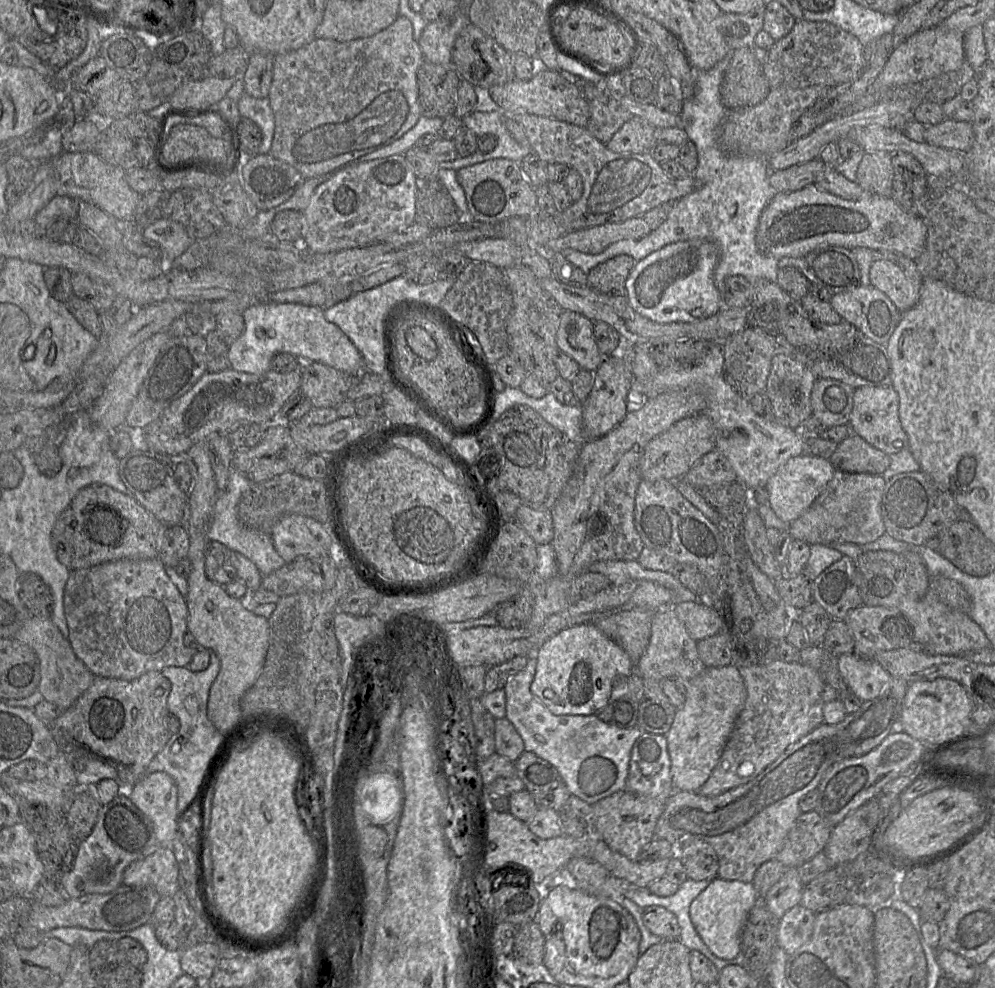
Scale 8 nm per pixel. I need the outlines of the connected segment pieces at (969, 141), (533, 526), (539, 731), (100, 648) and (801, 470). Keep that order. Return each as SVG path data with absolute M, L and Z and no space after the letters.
M946 118L939 124L927 125L925 142L930 145L965 153L974 144L975 136L972 124Z
M522 504L515 513L514 521L533 538L537 545L551 543L554 536L551 509L538 510Z
M535 656L527 657L526 666L516 674L511 675L503 688L506 695L506 718L522 737L525 751L533 752L552 764L561 775L570 794L590 805L626 789L632 748L636 740L646 732L637 725L627 729L609 725L595 714L554 715L530 690L536 672L537 659Z
M159 559L119 560L87 569L71 570L64 592L64 610L69 627L69 641L76 656L95 677L116 678L132 681L149 671L162 671L166 667L188 667L199 649L185 645L184 636L188 632L188 606L186 598L179 592L166 573L165 565Z
M808 453L789 459L765 485L769 493L769 505L777 517L788 524L800 517L815 501L836 472L829 459Z

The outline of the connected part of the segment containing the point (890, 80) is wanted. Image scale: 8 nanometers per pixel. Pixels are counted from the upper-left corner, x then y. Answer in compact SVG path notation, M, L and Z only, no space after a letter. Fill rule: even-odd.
M944 24L913 34L895 48L868 91L875 94L878 101L879 95L890 87L928 80L963 68L966 64L964 36L964 32L950 29Z

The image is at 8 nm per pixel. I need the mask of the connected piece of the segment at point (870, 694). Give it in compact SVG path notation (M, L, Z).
M842 654L837 663L848 689L862 702L878 697L892 678L875 660L855 654Z

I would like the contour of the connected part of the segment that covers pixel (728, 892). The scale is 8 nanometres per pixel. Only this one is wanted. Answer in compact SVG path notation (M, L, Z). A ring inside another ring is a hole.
M714 878L690 906L690 918L697 933L718 958L731 960L740 955L740 935L759 895L752 882Z

